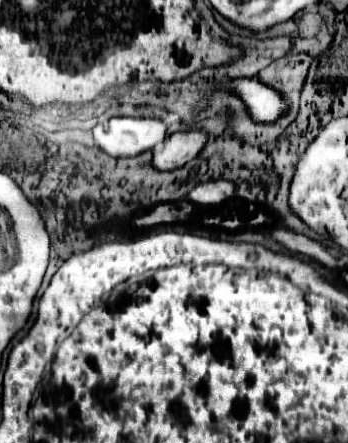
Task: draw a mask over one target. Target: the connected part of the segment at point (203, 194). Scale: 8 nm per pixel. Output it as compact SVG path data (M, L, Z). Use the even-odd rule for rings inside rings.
M208 180L192 186L186 194L188 202L208 206L208 204L220 204L226 198L234 194L234 184L228 180Z

